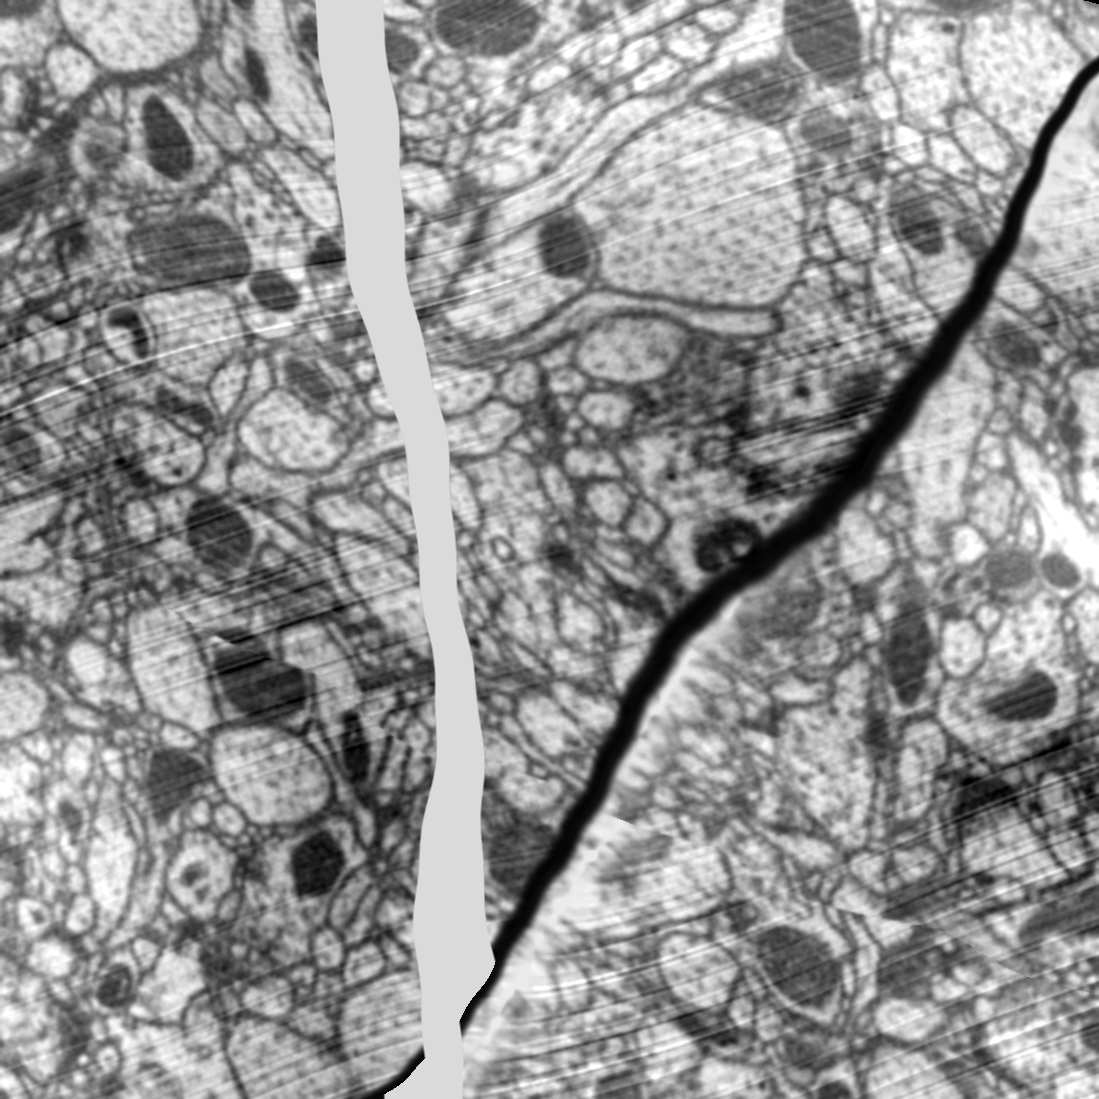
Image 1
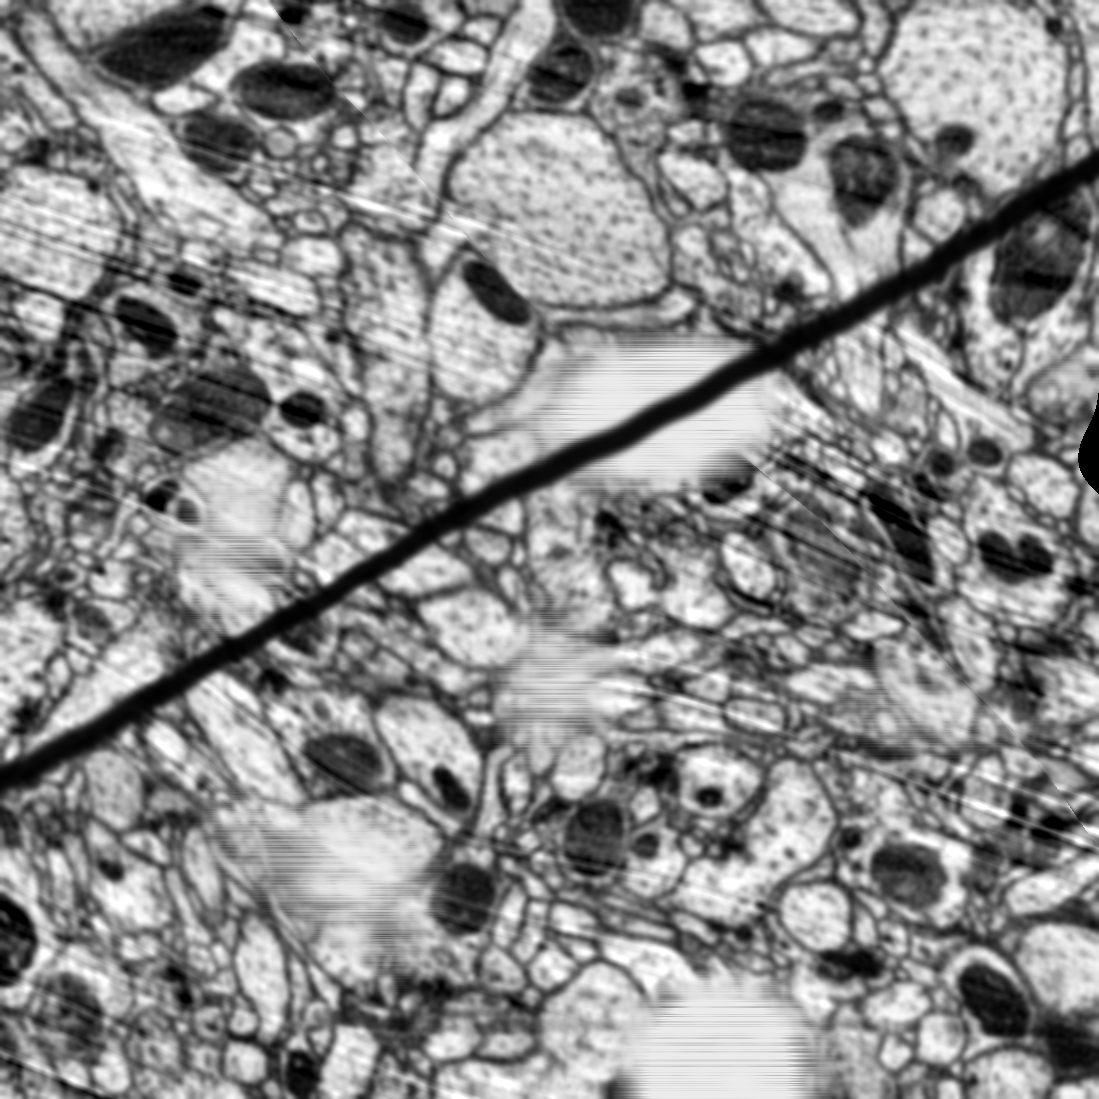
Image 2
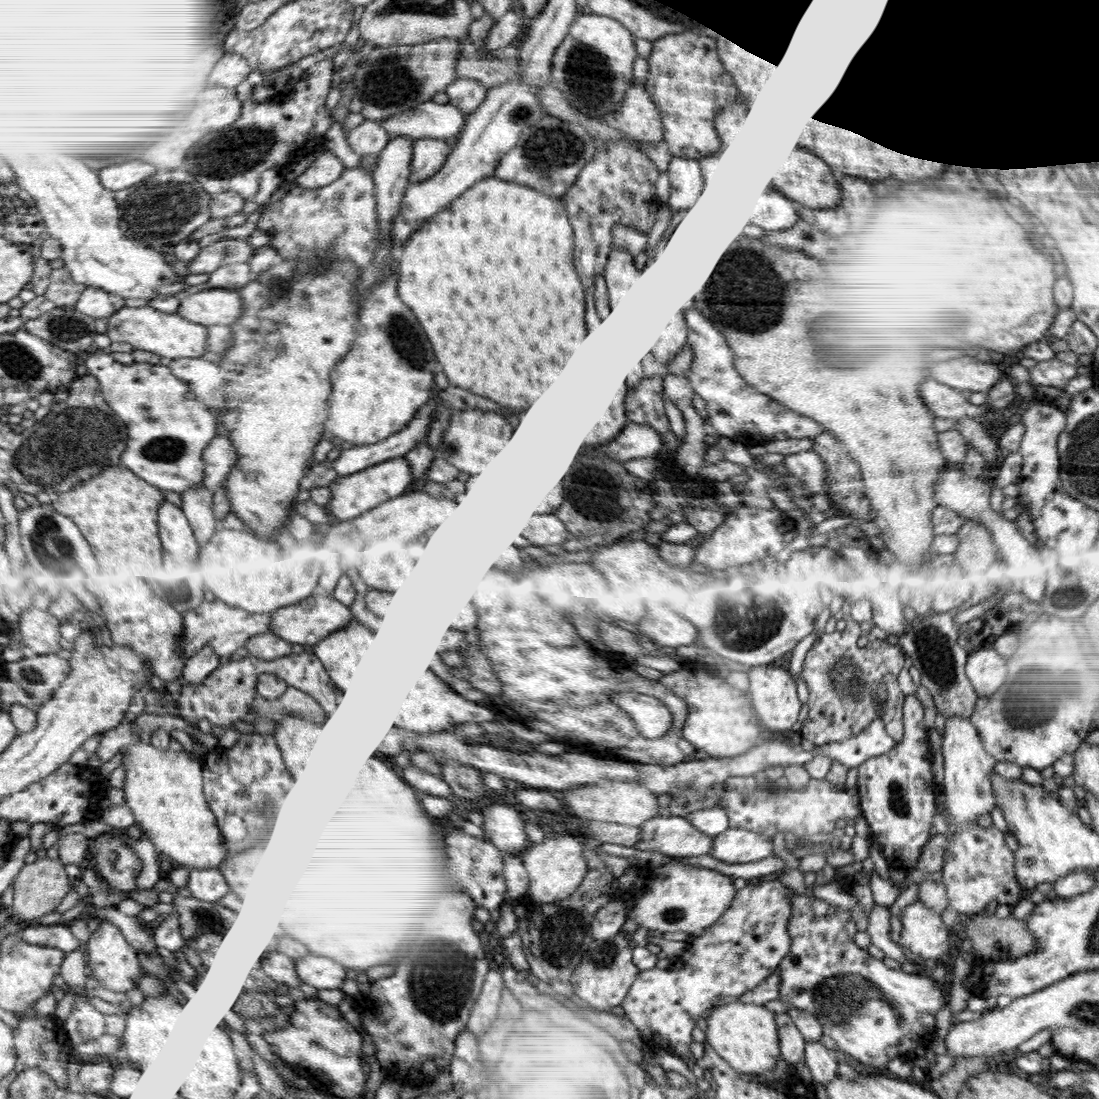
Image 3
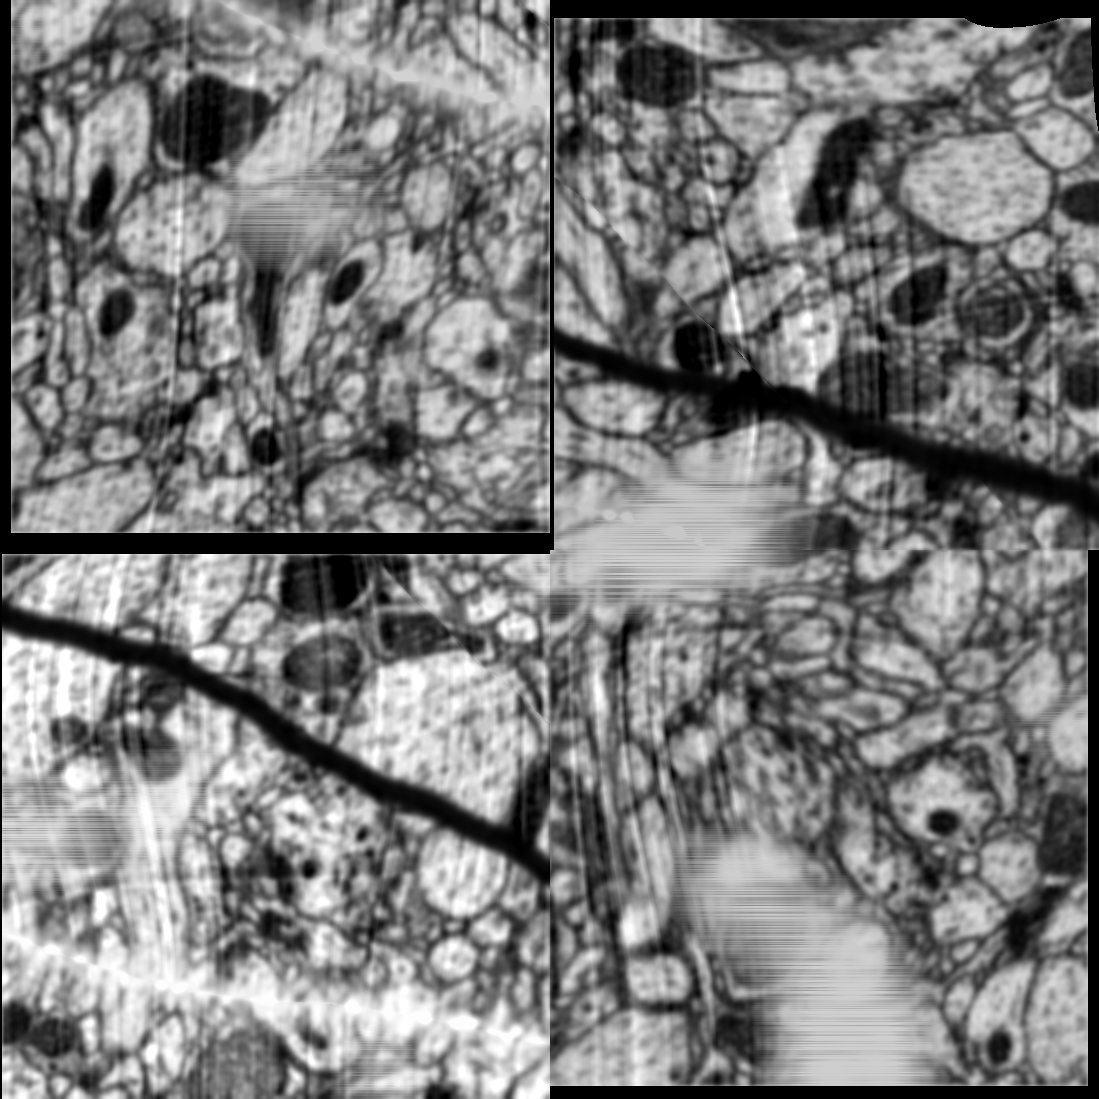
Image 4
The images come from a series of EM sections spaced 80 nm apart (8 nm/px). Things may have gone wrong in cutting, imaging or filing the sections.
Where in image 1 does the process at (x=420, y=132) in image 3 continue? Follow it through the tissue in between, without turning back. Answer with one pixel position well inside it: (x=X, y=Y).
(x=687, y=41)

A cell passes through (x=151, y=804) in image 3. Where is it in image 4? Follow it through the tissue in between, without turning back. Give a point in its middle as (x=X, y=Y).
(x=305, y=126)

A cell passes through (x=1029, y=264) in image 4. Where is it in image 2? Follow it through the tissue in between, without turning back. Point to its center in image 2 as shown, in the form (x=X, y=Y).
(x=40, y=315)

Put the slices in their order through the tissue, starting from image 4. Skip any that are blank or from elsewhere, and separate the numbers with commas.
4, 1, 2, 3

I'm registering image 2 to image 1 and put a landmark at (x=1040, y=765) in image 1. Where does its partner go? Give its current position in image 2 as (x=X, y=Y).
(x=1076, y=616)

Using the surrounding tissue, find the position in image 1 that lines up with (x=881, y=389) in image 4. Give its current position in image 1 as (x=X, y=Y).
(x=193, y=254)

